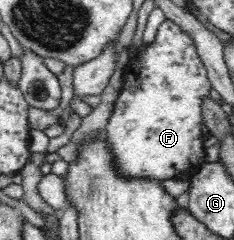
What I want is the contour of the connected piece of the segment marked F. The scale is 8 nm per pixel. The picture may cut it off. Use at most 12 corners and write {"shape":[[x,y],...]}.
{"shape":[[165,19],[130,58],[105,128],[119,171],[205,163],[213,85]]}

